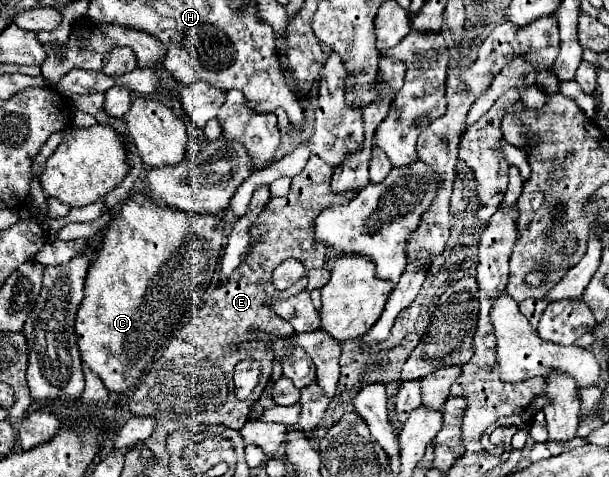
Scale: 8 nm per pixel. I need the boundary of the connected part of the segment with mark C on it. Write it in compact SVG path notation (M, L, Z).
M134 193L122 205L116 219L110 221L100 245L100 253L90 265L84 299L76 313L76 339L82 357L82 365L96 373L104 387L114 393L124 393L140 381L144 369L152 357L176 337L176 329L194 317L204 305L204 295L212 285L212 277L218 265L220 249L224 245L224 225L216 217L204 217L198 213L180 213L178 209L164 209L164 205L152 205L144 193Z

